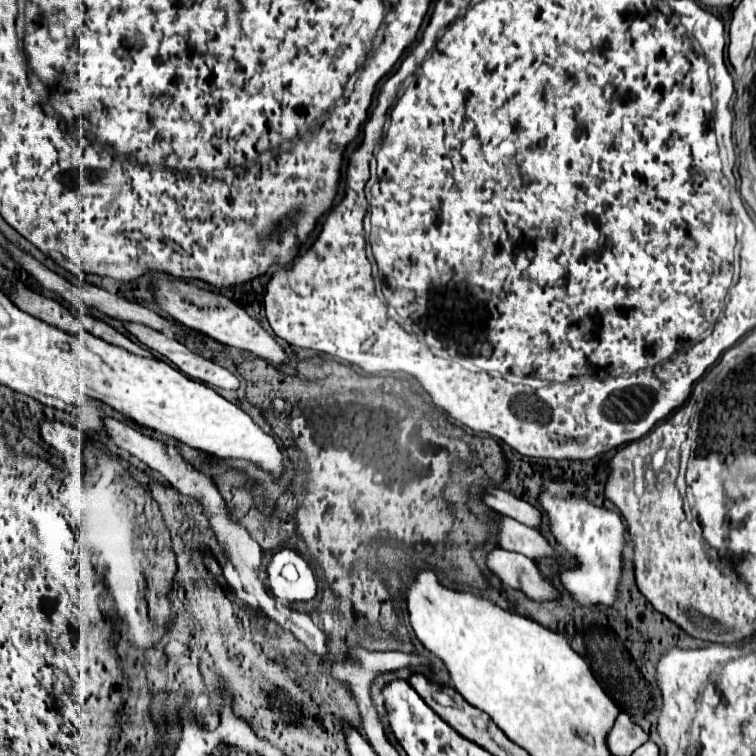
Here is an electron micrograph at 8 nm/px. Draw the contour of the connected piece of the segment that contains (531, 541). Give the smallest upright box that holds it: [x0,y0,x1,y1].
[499,517,559,559]

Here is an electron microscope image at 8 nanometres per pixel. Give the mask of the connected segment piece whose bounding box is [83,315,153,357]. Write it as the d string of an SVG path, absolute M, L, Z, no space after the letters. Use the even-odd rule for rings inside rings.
M85 315L85 317L83 317L83 325L85 325L87 331L91 331L93 335L97 335L97 337L113 343L113 345L119 345L119 347L123 347L123 349L127 349L127 351L131 351L131 353L143 355L143 357L153 357L153 353L151 353L149 349L133 343L129 337L121 335L119 331L115 331L113 327L109 327L107 323L103 323L103 321L99 321L99 319L93 319L93 317Z

